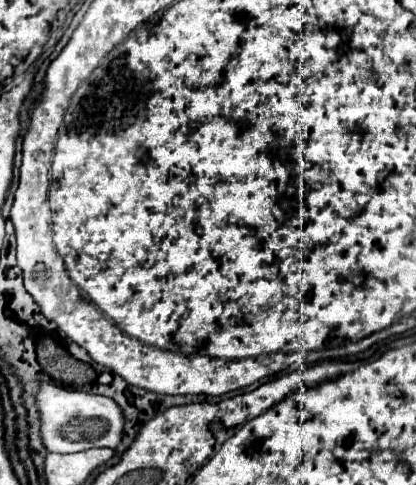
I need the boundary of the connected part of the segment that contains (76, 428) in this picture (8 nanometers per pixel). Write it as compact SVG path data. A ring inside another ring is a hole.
M42 382L38 387L38 409L42 419L42 441L52 453L78 453L90 447L116 449L122 443L124 413L110 397L92 395L79 387L66 389L58 383Z

